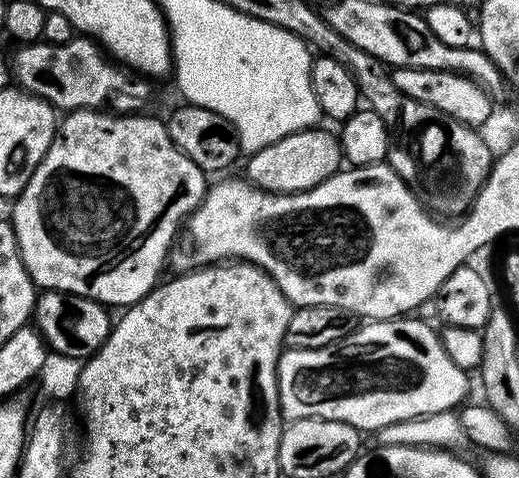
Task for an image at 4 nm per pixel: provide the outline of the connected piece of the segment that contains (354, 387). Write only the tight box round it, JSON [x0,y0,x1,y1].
[276,316,469,432]

